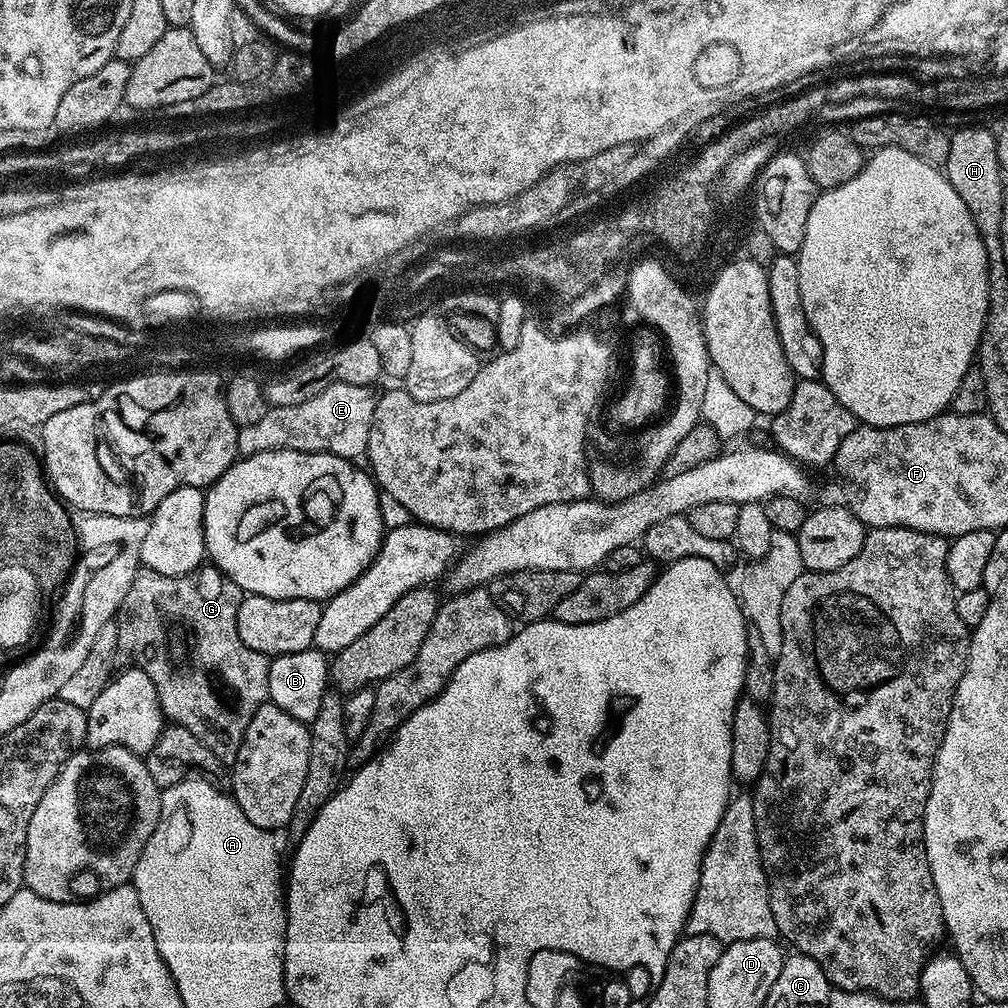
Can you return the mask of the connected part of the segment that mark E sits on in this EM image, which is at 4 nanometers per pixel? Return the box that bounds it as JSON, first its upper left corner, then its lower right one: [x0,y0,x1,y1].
[237,384,377,461]

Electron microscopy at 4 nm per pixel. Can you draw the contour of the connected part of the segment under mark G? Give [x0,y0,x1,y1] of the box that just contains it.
[115,562,272,762]

